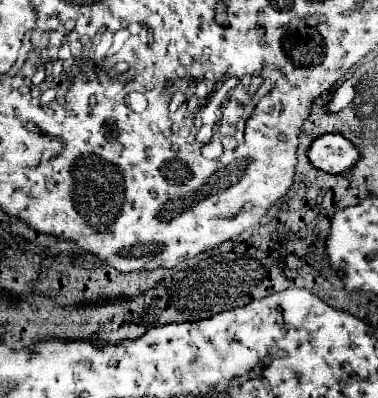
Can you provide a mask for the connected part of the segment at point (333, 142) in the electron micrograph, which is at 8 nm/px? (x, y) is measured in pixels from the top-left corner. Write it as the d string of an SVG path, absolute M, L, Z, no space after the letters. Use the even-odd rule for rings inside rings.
M338 134L318 136L310 144L310 152L308 152L310 164L328 174L340 174L344 170L350 170L350 166L354 166L358 158L360 154L354 148L354 144Z

